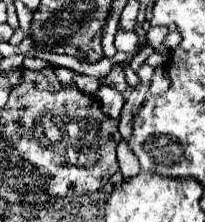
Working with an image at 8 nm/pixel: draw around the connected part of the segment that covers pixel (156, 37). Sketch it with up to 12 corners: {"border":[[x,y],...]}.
{"border":[[165,26],[147,32],[149,46],[161,56],[169,56],[171,48],[165,46],[169,30]]}

